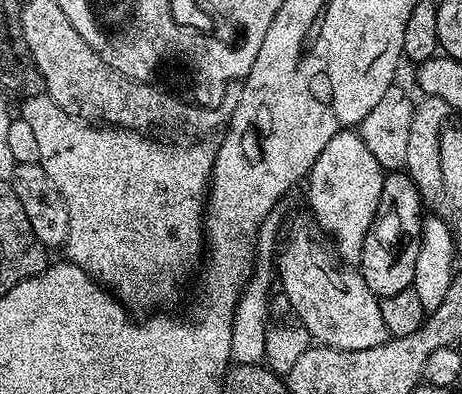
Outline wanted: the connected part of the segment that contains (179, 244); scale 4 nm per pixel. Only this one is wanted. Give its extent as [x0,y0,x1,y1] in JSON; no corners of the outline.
[19,94,214,306]

